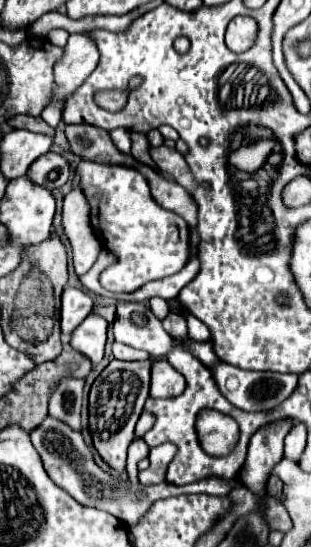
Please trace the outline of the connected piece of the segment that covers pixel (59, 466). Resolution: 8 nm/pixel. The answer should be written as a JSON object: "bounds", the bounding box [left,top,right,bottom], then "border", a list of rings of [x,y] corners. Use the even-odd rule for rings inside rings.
{"bounds":[31,418,241,526],"border":[[[47,418],[41,424],[41,428],[33,430],[31,442],[41,456],[45,472],[59,488],[63,488],[67,494],[71,494],[79,504],[105,510],[105,512],[113,514],[115,518],[119,518],[127,526],[135,526],[147,514],[147,510],[153,506],[153,502],[157,502],[161,498],[181,496],[181,494],[197,494],[197,492],[227,494],[233,486],[241,486],[241,482],[225,484],[219,478],[207,478],[207,480],[199,480],[199,482],[187,484],[187,486],[175,486],[169,482],[161,482],[155,486],[143,486],[143,484],[131,484],[129,480],[113,478],[111,474],[107,474],[105,470],[101,470],[95,464],[93,454],[89,450],[89,446],[85,444],[83,436],[75,430],[69,430],[69,426],[65,426],[63,422],[57,422],[55,418]]]}

